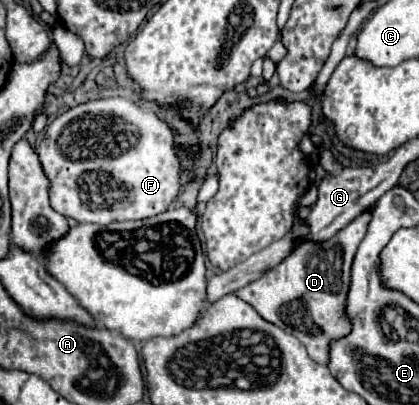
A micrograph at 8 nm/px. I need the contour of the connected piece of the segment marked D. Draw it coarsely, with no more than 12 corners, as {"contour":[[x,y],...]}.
{"contour":[[363,212],[235,292],[317,364],[351,332]]}

